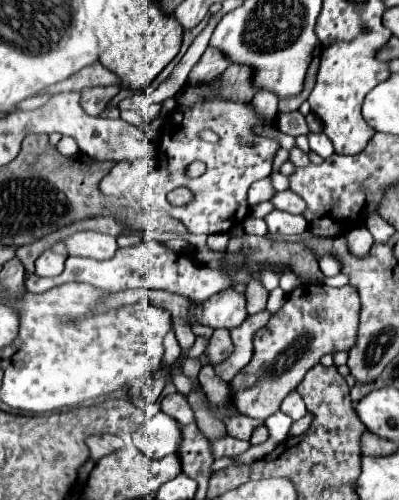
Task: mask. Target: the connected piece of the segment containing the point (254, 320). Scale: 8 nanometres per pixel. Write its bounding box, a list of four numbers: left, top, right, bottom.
[215,309,269,381]

